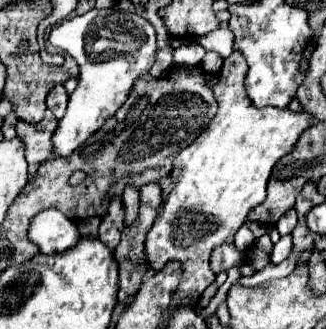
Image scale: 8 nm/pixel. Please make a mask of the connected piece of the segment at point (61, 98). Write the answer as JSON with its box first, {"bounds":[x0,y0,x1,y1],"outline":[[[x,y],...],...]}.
{"bounds":[47,85,69,119],"outline":[[[57,85],[51,89],[51,93],[47,95],[47,107],[53,111],[53,115],[57,119],[61,119],[67,111],[67,103],[69,103],[69,95],[65,91],[63,85]]]}

